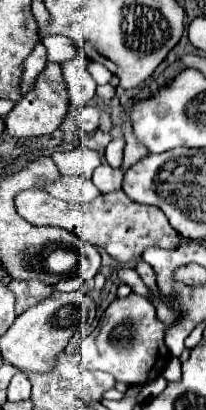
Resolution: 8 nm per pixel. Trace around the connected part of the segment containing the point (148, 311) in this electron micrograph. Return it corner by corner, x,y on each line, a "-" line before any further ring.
136,293
124,299
114,299
104,311
98,327
80,343
80,359
88,369
110,373
116,381
126,385
144,385
154,381
170,361
170,351
164,345
166,323
156,319
154,305

